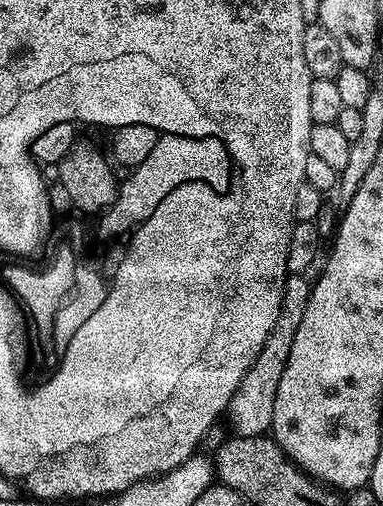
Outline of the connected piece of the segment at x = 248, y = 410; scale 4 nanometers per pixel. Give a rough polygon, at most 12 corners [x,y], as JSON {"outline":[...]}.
{"outline":[[305,274],[285,279],[279,320],[229,401],[234,431],[273,421],[291,340],[307,308]]}

